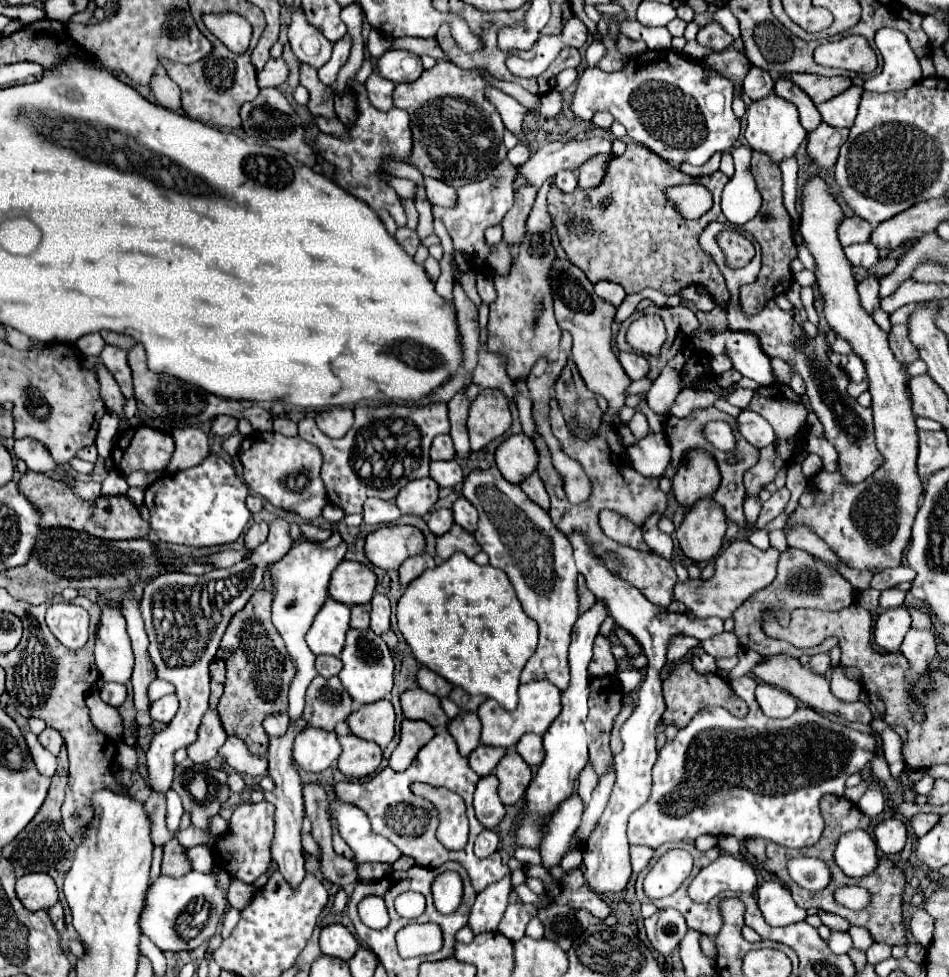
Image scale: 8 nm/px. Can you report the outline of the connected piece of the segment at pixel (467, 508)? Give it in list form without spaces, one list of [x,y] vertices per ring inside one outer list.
[[[459,498],[453,504],[453,516],[455,516],[455,524],[465,528],[467,532],[473,534],[477,530],[477,510],[467,498]]]

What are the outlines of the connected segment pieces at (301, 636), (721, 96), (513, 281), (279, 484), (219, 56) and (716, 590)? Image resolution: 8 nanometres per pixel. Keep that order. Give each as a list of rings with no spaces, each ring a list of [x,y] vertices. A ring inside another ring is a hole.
[[[297,542],[287,552],[287,556],[283,556],[281,562],[277,562],[269,568],[271,582],[275,588],[273,626],[277,628],[281,638],[285,640],[289,656],[295,660],[295,668],[297,668],[297,674],[289,686],[289,710],[287,710],[287,714],[291,720],[297,720],[301,716],[303,704],[305,704],[305,690],[307,690],[309,682],[317,676],[315,654],[307,648],[305,634],[307,634],[315,614],[319,612],[319,608],[323,606],[323,602],[327,598],[327,584],[329,584],[331,572],[343,560],[345,550],[347,550],[345,542],[341,542],[337,548],[331,548],[331,550],[321,550],[315,542]]]
[[[671,50],[661,52],[647,52],[637,58],[631,58],[623,70],[619,72],[603,72],[599,68],[587,68],[577,86],[577,94],[573,98],[573,112],[581,120],[591,120],[595,112],[607,110],[615,116],[617,122],[621,122],[627,128],[627,136],[631,136],[637,144],[647,146],[651,152],[661,156],[663,160],[683,164],[689,162],[693,166],[703,166],[715,152],[727,152],[733,148],[733,144],[739,138],[739,118],[731,110],[731,98],[733,98],[733,84],[727,78],[721,78],[719,74],[709,76],[709,82],[705,84],[703,78],[707,72],[699,68],[699,62],[691,62],[691,58],[675,54]]]
[[[547,180],[539,192],[537,192],[537,198],[535,198],[535,204],[531,208],[531,214],[527,216],[527,226],[525,226],[525,238],[521,240],[519,248],[517,248],[517,254],[513,258],[513,264],[511,264],[511,270],[507,276],[495,276],[495,288],[497,288],[497,300],[491,304],[491,314],[489,314],[489,350],[491,352],[503,352],[509,356],[509,364],[507,364],[507,372],[513,380],[519,380],[519,378],[527,378],[527,374],[531,372],[533,364],[541,358],[541,356],[547,356],[549,360],[555,360],[555,352],[557,352],[557,344],[561,340],[561,330],[557,326],[557,320],[555,320],[555,314],[553,314],[553,290],[551,290],[551,282],[549,282],[549,276],[551,276],[551,270],[553,270],[553,254],[547,252],[547,254],[533,254],[529,248],[535,240],[535,236],[541,236],[541,232],[547,232],[551,230],[551,216],[549,216],[549,210],[547,210],[547,190],[551,186],[553,180]]]
[[[251,432],[241,444],[239,458],[243,464],[243,482],[251,492],[267,498],[275,508],[297,514],[303,522],[313,522],[321,516],[327,496],[320,476],[323,456],[317,446],[303,442],[299,436]]]
[[[209,36],[209,40],[213,44],[213,50],[211,50],[209,56],[201,58],[199,62],[179,64],[179,62],[171,62],[171,60],[163,58],[161,64],[165,66],[167,74],[179,84],[179,88],[181,88],[181,108],[185,110],[185,114],[191,120],[199,120],[199,122],[215,124],[215,126],[237,128],[241,124],[241,118],[239,118],[241,104],[253,100],[259,94],[257,72],[251,64],[251,50],[255,46],[255,38],[253,38],[251,48],[241,56],[229,52],[215,36]]]
[[[735,540],[729,544],[729,548],[717,556],[715,564],[715,574],[711,580],[687,580],[685,584],[677,582],[675,584],[675,600],[683,602],[691,614],[697,618],[709,618],[709,616],[719,616],[719,618],[731,618],[733,612],[757,590],[765,588],[767,584],[773,582],[775,578],[775,568],[777,568],[777,558],[779,552],[775,548],[769,548],[767,552],[755,548],[749,542]]]

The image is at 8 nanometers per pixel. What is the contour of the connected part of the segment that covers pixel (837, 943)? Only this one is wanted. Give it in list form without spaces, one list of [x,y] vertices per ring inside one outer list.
[[[833,934],[829,940],[829,948],[835,954],[845,954],[851,948],[851,938],[847,934]]]

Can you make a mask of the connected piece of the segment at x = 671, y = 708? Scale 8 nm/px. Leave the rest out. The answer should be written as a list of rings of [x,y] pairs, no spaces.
[[[685,660],[685,664],[677,664],[669,676],[663,680],[663,696],[665,696],[665,704],[667,710],[663,714],[663,724],[675,724],[677,728],[683,728],[689,724],[689,720],[705,706],[723,706],[727,708],[731,714],[735,716],[745,716],[747,714],[747,704],[731,690],[729,682],[723,680],[717,674],[699,674],[693,670],[693,666]]]

